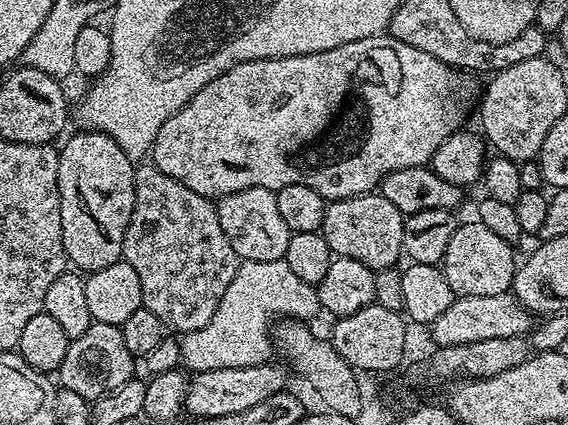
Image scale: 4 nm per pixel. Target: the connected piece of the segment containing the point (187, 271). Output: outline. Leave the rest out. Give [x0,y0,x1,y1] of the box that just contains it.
[122,162,238,333]

